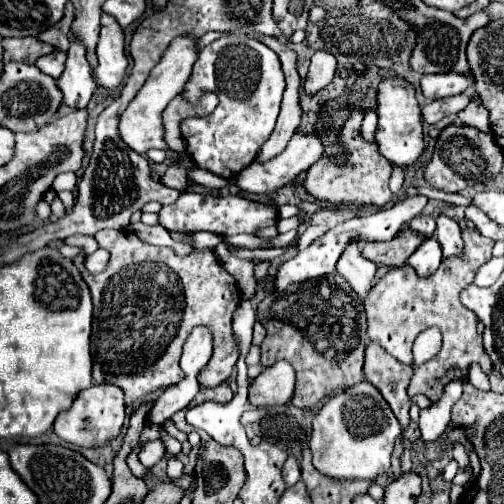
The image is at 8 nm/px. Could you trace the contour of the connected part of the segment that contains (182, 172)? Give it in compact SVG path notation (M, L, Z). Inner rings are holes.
M182 158L182 162L176 162L172 166L168 166L168 170L164 172L164 176L160 176L160 182L168 188L174 188L178 192L186 192L186 186L188 186L188 176L186 176L186 168L188 168L188 162L190 158Z

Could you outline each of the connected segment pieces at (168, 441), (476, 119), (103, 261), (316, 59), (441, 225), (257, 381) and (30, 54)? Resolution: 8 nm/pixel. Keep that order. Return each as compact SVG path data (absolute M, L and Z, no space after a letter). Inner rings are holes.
M160 429L160 437L162 442L164 442L164 445L166 446L166 450L169 454L173 456L178 456L178 454L182 450L182 444L170 436L167 432L165 432L164 429Z
M476 102L468 104L468 106L458 114L458 120L460 120L460 124L474 126L474 128L478 128L480 132L486 132L486 134L492 132L488 112L486 112L486 108L484 108L482 104L476 104Z
M98 250L98 252L90 254L90 256L86 256L84 266L88 268L88 272L90 272L90 274L98 274L98 272L102 272L102 270L106 268L108 258L110 258L110 254L108 254L106 250Z
M316 52L312 56L312 64L308 70L308 76L304 80L304 92L308 96L314 96L318 90L328 86L336 72L336 58L330 52Z
M446 214L438 216L438 228L436 228L436 240L442 248L442 256L450 258L450 256L460 256L464 250L464 240L460 236L460 226L448 218Z
M278 362L272 368L264 368L258 378L254 378L248 394L248 402L256 408L282 406L290 402L294 394L294 368L288 362Z
M2 38L4 46L4 64L6 62L24 62L34 64L40 56L50 54L54 48L50 44L44 44L36 38Z

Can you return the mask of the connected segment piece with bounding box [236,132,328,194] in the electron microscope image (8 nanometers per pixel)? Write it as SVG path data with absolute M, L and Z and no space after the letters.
M310 132L310 134L294 134L288 148L282 152L282 156L276 156L274 160L268 160L266 164L260 164L260 162L252 162L250 168L244 168L238 178L236 178L236 186L240 190L246 190L246 192L252 192L252 194L270 194L270 192L276 192L278 188L284 188L288 186L298 174L306 172L312 164L316 164L322 154L324 154L324 148L328 144L328 138L320 132Z

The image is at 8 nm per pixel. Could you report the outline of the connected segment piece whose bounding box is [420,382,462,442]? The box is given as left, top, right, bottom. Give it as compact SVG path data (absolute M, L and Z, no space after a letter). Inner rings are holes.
M450 382L438 404L420 410L420 432L424 442L434 442L450 422L450 408L462 396L462 382Z

